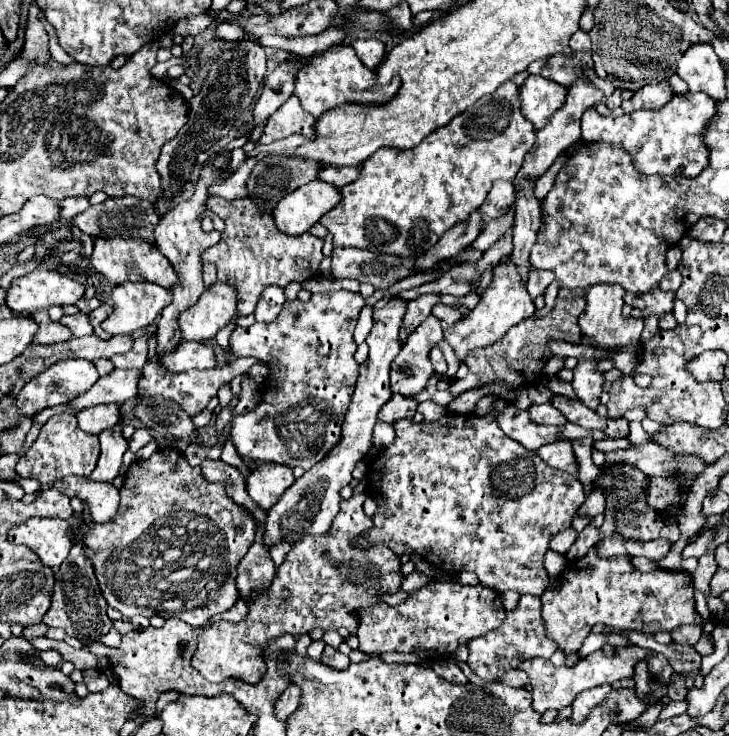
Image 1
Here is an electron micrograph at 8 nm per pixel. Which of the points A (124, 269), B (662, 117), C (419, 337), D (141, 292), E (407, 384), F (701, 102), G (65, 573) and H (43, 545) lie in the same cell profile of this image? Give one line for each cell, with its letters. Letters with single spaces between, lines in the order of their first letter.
A
B F
C E
D
G
H

